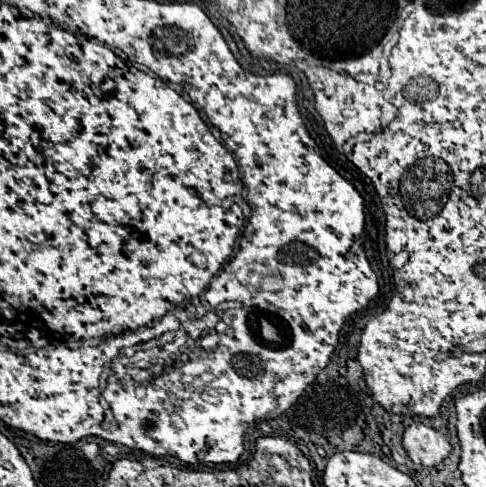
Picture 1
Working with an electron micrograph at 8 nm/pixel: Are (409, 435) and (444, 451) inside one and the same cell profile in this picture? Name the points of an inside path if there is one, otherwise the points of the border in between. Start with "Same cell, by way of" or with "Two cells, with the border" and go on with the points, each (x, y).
Same cell, by way of (420, 438)

